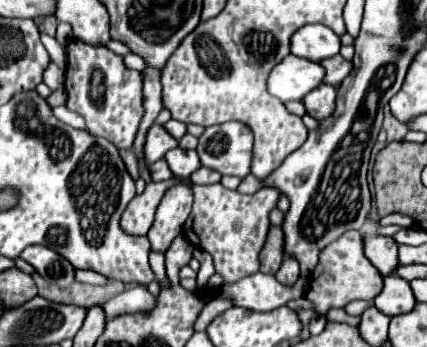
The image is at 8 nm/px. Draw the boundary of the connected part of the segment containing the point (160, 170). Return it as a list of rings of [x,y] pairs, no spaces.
[[[160,159],[160,161],[152,163],[152,165],[148,165],[148,169],[150,169],[150,177],[152,177],[152,181],[166,181],[166,179],[172,177],[172,171],[168,169],[166,159]]]

